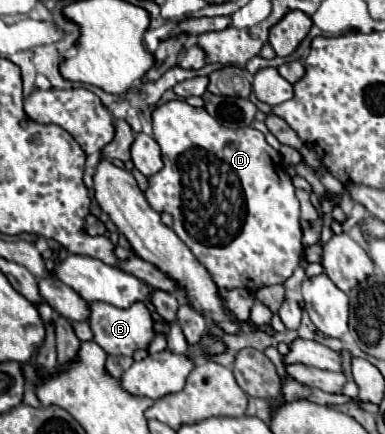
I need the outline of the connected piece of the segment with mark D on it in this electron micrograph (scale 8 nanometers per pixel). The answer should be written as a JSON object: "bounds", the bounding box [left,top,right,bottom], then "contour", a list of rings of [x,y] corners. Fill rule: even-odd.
{"bounds":[146,101,304,293],"contour":[[[170,101],[166,105],[160,105],[154,109],[152,113],[152,127],[154,127],[154,139],[162,149],[162,161],[164,161],[164,169],[160,173],[156,173],[154,177],[148,179],[150,187],[146,191],[146,199],[150,203],[152,209],[156,209],[158,213],[170,213],[174,217],[174,233],[184,241],[184,245],[198,257],[198,261],[210,271],[210,275],[214,277],[216,285],[222,289],[246,289],[248,293],[256,293],[262,287],[268,285],[278,285],[284,283],[288,277],[292,277],[294,269],[298,267],[298,263],[304,259],[304,245],[302,245],[302,227],[300,227],[300,205],[298,199],[294,195],[294,185],[290,175],[286,173],[286,167],[282,163],[282,157],[278,151],[274,151],[264,135],[252,127],[244,127],[244,129],[228,129],[224,125],[220,125],[214,117],[210,117],[206,113],[206,109],[196,109],[190,107],[186,101]]]}

